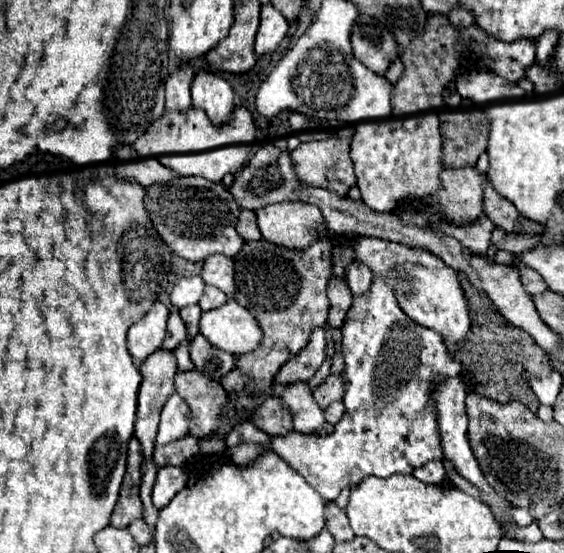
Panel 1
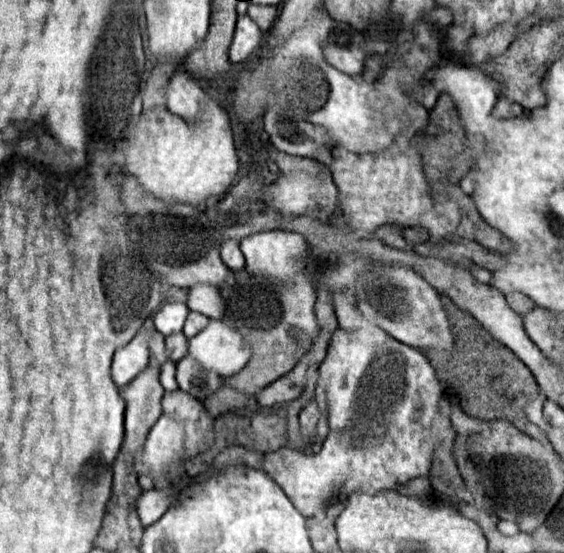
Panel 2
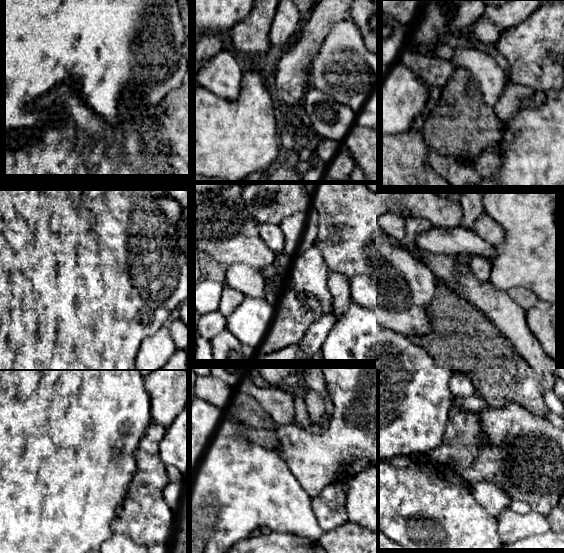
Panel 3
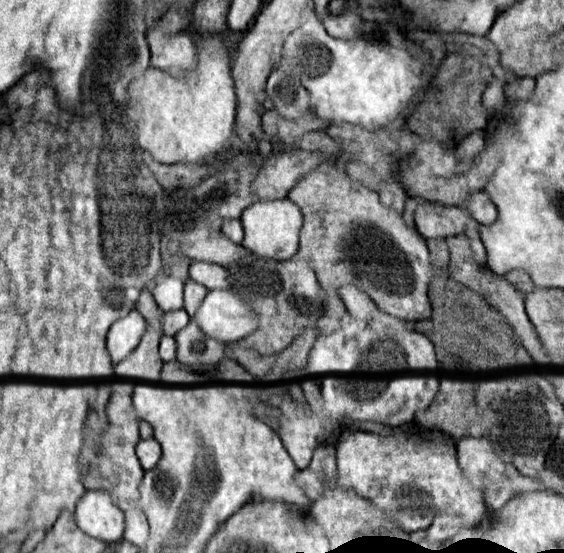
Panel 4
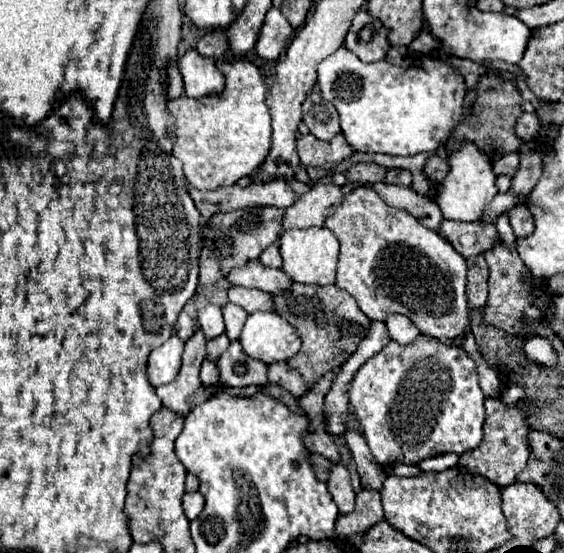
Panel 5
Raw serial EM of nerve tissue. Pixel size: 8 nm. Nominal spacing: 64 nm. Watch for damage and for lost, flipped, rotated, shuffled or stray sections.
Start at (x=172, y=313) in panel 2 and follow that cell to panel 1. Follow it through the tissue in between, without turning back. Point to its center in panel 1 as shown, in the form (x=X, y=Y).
(x=188, y=292)

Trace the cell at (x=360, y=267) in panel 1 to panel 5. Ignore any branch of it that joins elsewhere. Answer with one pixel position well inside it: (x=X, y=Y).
(x=401, y=328)

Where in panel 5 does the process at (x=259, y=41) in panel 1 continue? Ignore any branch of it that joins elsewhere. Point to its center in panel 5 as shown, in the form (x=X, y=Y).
(x=275, y=34)

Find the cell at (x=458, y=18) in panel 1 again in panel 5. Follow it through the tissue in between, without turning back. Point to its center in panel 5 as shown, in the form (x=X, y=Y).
(x=488, y=3)

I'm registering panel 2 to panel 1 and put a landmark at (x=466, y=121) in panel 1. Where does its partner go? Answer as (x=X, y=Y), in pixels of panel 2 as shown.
(x=449, y=150)

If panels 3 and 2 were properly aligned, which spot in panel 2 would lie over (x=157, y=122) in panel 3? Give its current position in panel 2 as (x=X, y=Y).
(x=120, y=147)

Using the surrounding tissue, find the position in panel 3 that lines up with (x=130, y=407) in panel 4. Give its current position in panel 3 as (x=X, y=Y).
(x=159, y=452)

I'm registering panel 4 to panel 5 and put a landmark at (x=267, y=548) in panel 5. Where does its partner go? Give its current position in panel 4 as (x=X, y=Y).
(x=221, y=503)

